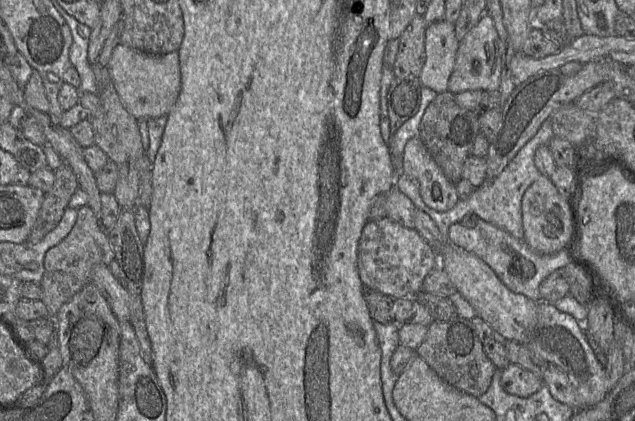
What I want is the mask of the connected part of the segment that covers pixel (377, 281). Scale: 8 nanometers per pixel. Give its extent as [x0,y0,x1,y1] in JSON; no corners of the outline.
[357,217,439,299]

